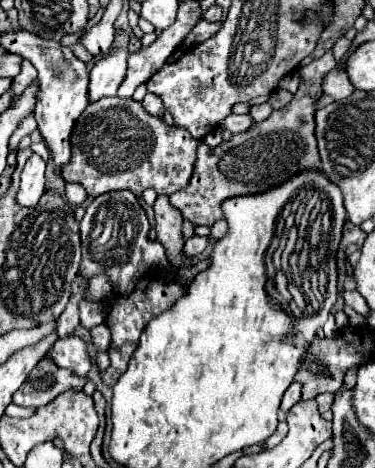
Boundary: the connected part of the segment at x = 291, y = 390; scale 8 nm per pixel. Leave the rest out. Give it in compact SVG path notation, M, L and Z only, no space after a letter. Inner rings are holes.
M293 382L293 384L287 388L287 392L285 392L285 396L283 396L283 402L281 402L281 408L283 408L285 412L301 400L301 388L303 388L303 386L301 386L299 382Z

